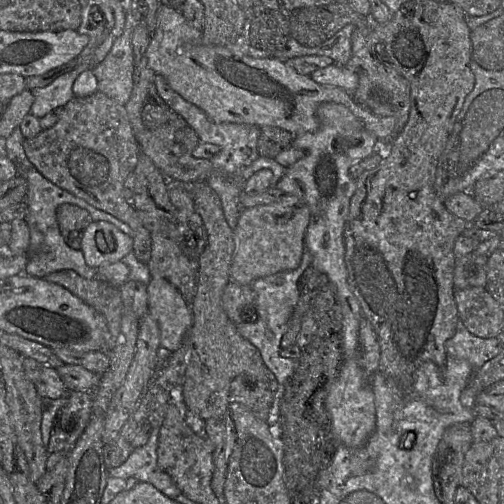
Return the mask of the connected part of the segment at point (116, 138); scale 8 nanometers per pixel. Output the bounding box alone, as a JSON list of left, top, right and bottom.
[23,91,151,265]

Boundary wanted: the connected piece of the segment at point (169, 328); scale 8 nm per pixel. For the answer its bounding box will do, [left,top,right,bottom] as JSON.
[147,277,192,353]

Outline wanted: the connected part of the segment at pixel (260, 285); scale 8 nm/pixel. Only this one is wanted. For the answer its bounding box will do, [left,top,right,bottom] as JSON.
[236,246,312,387]

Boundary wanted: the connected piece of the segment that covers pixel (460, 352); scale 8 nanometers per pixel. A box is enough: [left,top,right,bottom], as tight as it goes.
[445,320,503,371]

